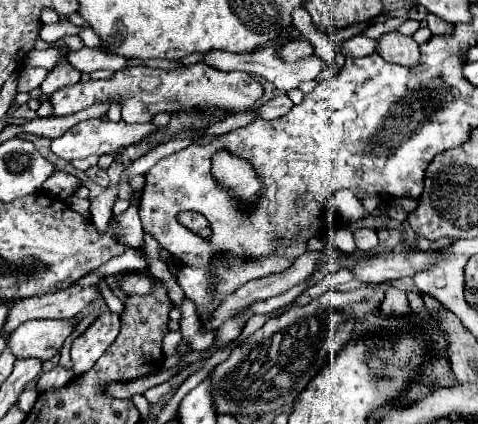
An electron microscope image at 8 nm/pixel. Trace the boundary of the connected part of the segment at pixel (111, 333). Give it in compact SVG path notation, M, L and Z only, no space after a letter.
M107 310L77 340L73 340L71 362L75 376L85 374L89 368L93 368L93 364L105 354L105 350L117 338L119 328L121 328L119 314Z

